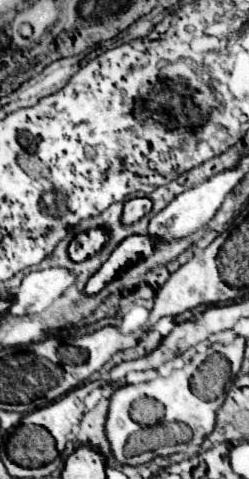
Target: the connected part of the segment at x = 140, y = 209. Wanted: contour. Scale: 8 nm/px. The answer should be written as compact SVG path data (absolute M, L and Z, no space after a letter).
M133 197L125 203L125 209L123 209L123 223L135 223L139 221L143 215L151 213L151 207L153 207L153 201L149 197Z

